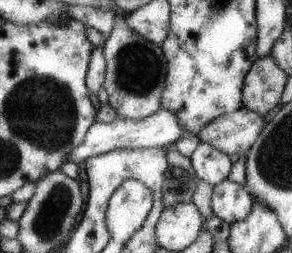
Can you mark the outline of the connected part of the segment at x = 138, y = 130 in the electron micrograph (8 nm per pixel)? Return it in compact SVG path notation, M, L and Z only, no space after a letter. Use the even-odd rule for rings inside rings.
M162 108L158 112L154 112L146 119L128 120L117 118L106 124L95 123L89 131L85 133L85 137L81 144L78 144L74 151L69 153L68 160L76 165L80 165L86 158L98 156L102 153L111 152L118 149L148 149L164 147L165 145L176 142L182 137L182 124L176 118L176 112L170 112L166 108Z

